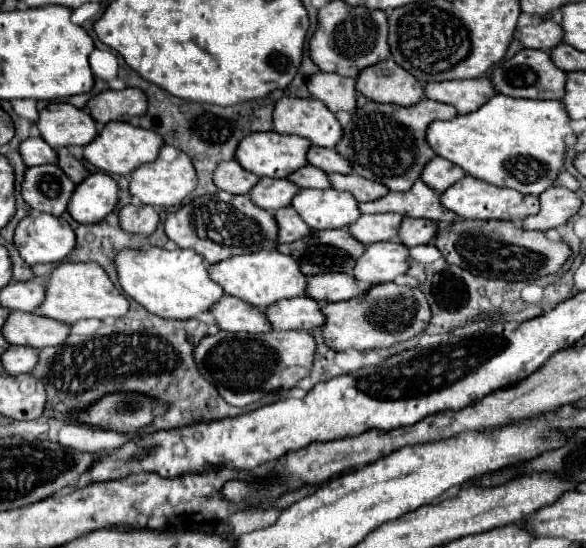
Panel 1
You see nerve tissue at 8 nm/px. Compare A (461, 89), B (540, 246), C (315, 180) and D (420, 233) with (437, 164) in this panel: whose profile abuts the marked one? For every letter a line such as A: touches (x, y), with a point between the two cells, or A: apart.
A: apart
B: apart
C: apart
D: apart

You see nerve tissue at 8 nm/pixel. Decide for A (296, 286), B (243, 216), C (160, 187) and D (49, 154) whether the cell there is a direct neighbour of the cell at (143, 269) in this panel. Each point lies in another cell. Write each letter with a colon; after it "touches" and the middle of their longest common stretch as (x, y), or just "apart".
A: touches (215, 280)
B: touches (196, 252)
C: apart
D: apart

